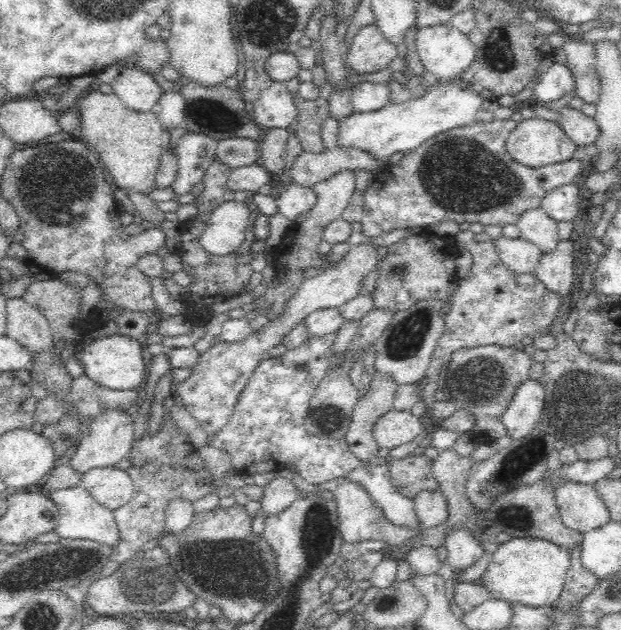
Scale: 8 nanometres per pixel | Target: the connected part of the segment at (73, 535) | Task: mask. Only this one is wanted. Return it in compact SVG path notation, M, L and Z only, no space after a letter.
M81 484L55 490L55 492L50 492L47 495L59 509L55 530L60 540L89 540L111 547L117 544L119 529L117 529L117 523L115 523L114 512L95 502L91 493L87 492L87 489L84 489Z

